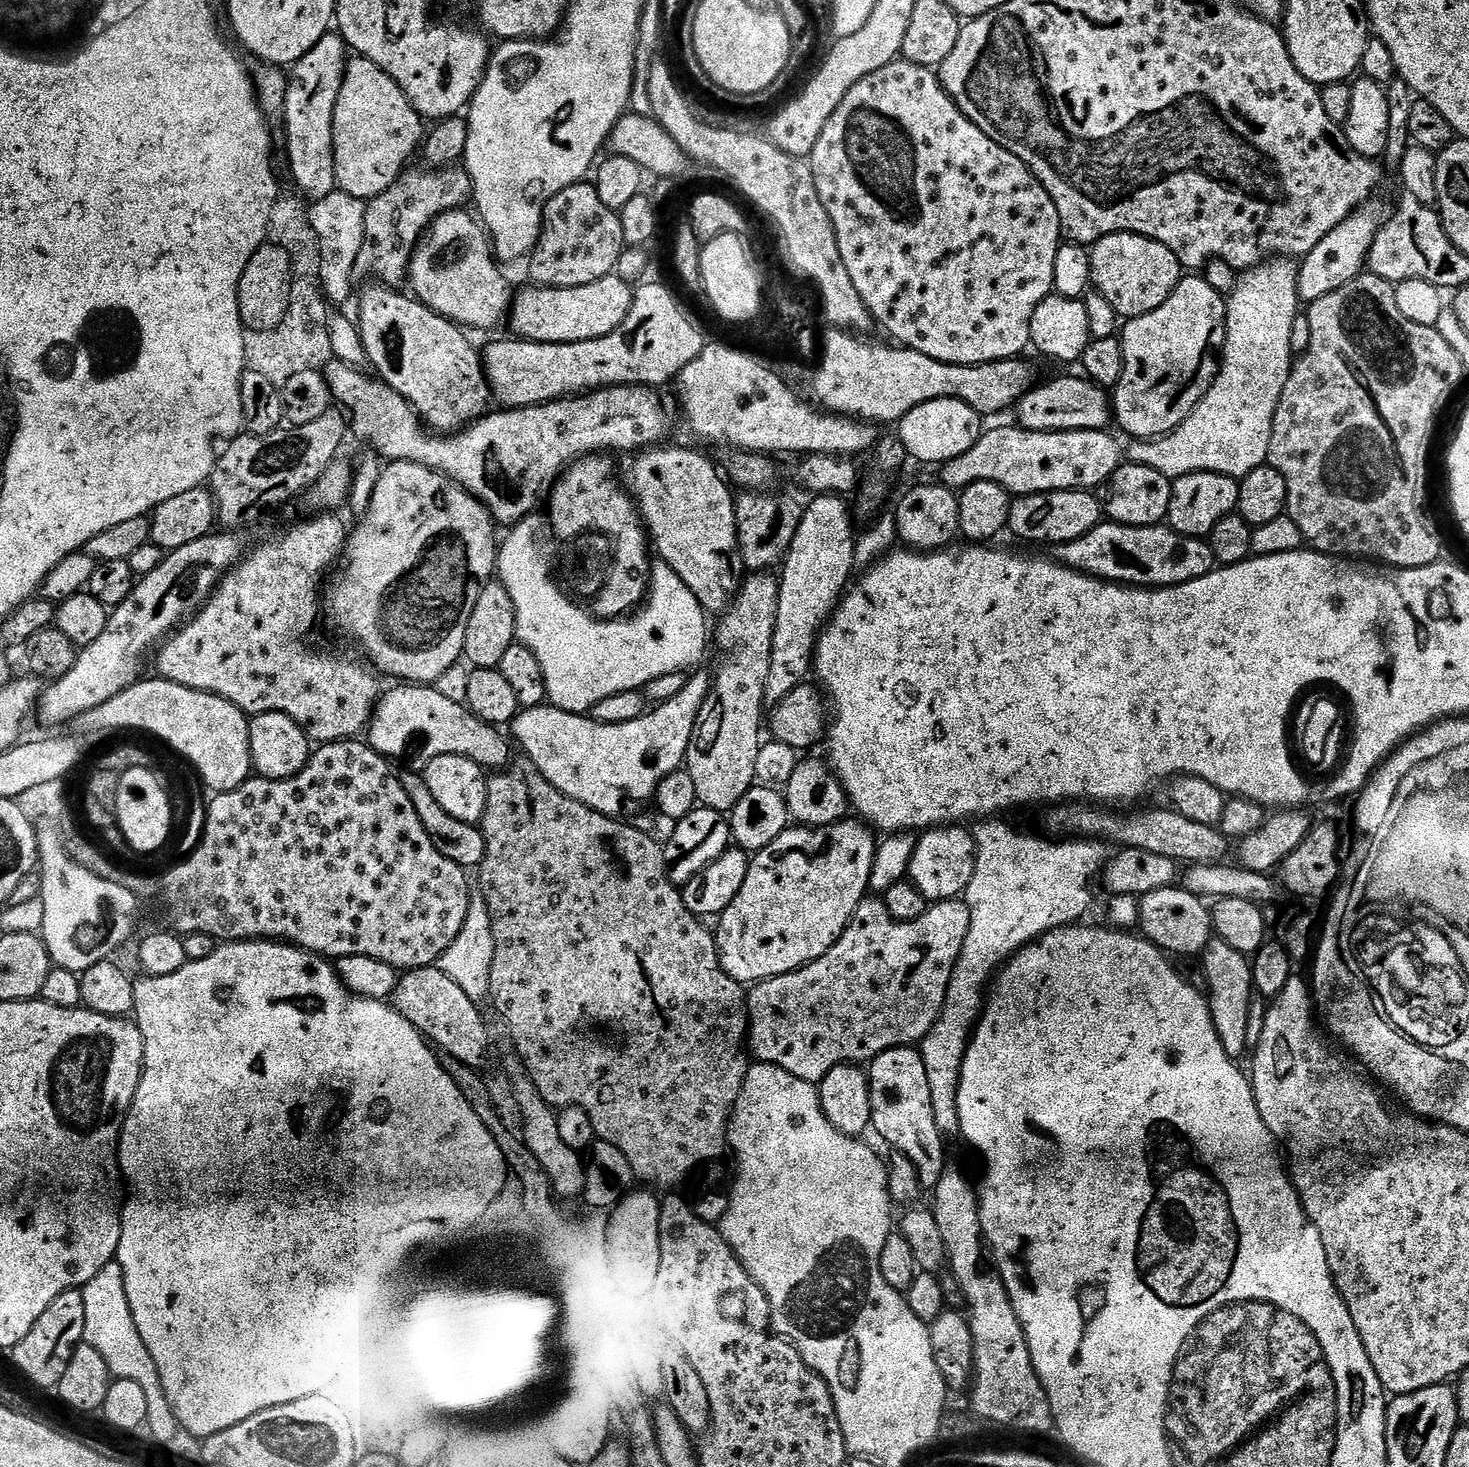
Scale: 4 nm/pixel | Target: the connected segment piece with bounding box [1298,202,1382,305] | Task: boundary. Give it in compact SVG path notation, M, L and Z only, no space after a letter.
M1369 202L1349 214L1338 226L1334 226L1334 230L1330 230L1330 234L1326 234L1326 238L1322 238L1322 242L1318 242L1318 246L1314 246L1314 250L1310 250L1308 256L1299 261L1298 294L1305 305L1313 304L1318 298L1326 298L1326 294L1334 294L1334 290L1346 286L1346 282L1358 278L1365 271L1368 255L1382 227L1382 215L1374 204Z

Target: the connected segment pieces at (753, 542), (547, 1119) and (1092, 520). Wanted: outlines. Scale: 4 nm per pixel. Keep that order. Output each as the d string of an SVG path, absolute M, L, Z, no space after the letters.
M744 490L735 497L738 546L742 562L749 573L775 569L794 542L794 534L798 534L798 526L802 522L804 508L794 497L768 495L772 494L760 490Z
M508 1051L504 1064L507 1072L515 1078L512 1088L514 1090L514 1100L520 1110L522 1116L522 1140L528 1151L532 1152L540 1160L544 1170L546 1170L552 1191L561 1199L579 1197L585 1186L585 1163L581 1153L563 1141L561 1134L558 1131L557 1115L555 1111L548 1105L542 1096L538 1093L537 1087L527 1076L524 1064L521 1062L515 1051Z
M1088 490L1079 492L1043 492L1042 494L1030 494L1029 496L1017 496L1012 501L1012 509L1008 515L1009 533L1013 532L1020 540L1029 540L1032 544L1069 544L1071 540L1077 540L1085 536L1090 530L1094 530L1096 524L1102 520L1102 504L1095 500L1093 493Z

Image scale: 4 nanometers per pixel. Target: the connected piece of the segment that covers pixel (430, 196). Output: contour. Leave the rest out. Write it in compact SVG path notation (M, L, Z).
M453 166L439 170L410 168L382 194L367 203L365 214L365 238L353 266L357 279L366 276L389 287L397 287L407 279L413 250L427 230L443 212L455 212L472 200L472 179L463 167Z

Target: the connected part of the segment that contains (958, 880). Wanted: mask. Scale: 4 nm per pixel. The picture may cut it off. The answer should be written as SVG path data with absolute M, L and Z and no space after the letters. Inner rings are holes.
M937 826L927 829L917 839L916 849L910 858L907 879L925 897L928 902L939 902L942 900L955 900L963 897L968 888L970 878L974 878L974 866L976 865L976 837L971 831L968 832L964 826Z

